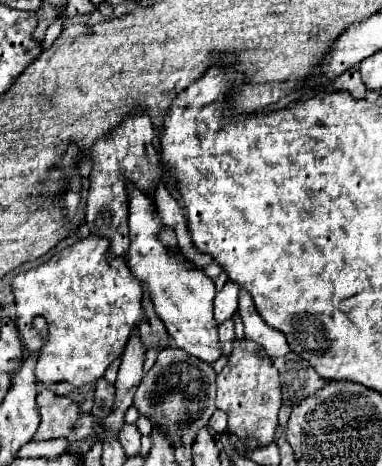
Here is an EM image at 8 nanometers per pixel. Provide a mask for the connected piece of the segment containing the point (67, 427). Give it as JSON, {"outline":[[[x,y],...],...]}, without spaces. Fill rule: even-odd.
{"outline":[[[41,391],[37,395],[37,407],[41,413],[41,423],[33,441],[47,439],[85,439],[93,433],[93,425],[101,421],[91,413],[81,413],[77,403],[67,395],[55,395],[53,391]]]}

